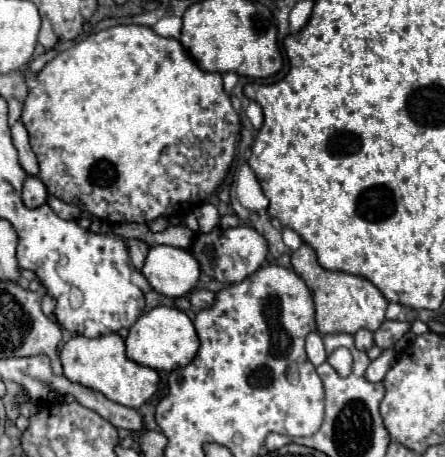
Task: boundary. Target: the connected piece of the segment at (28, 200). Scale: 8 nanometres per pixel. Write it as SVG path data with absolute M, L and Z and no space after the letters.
M27 176L23 184L23 204L27 208L39 208L47 204L47 200L49 200L49 192L45 184L37 176Z

